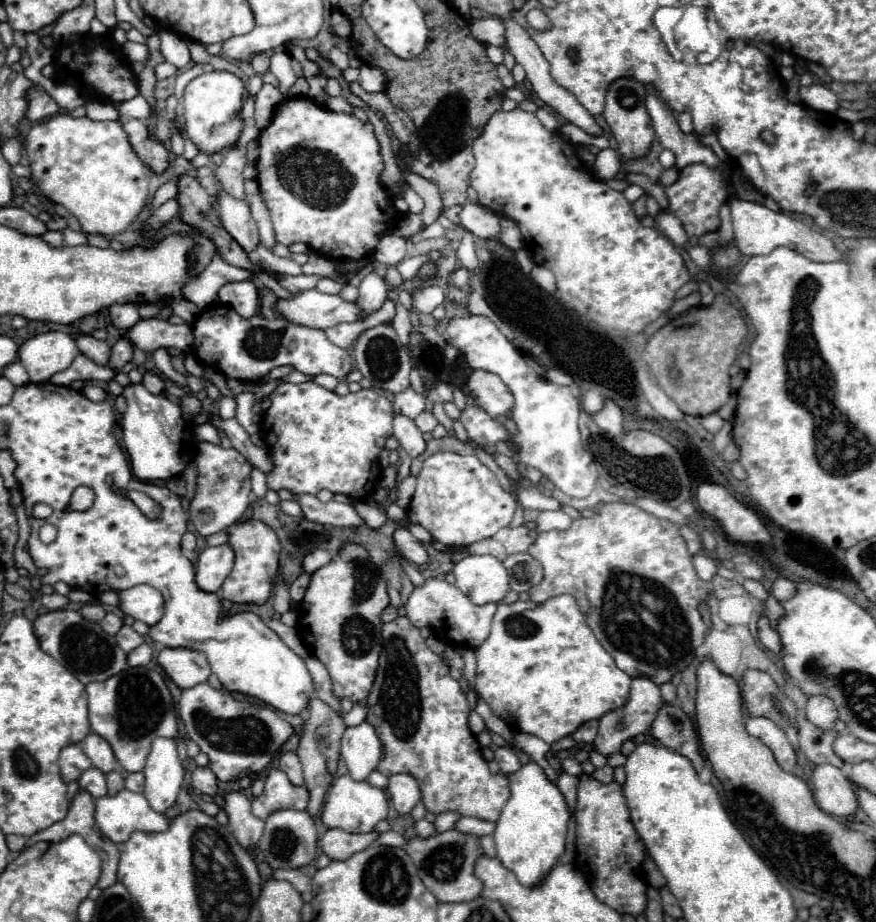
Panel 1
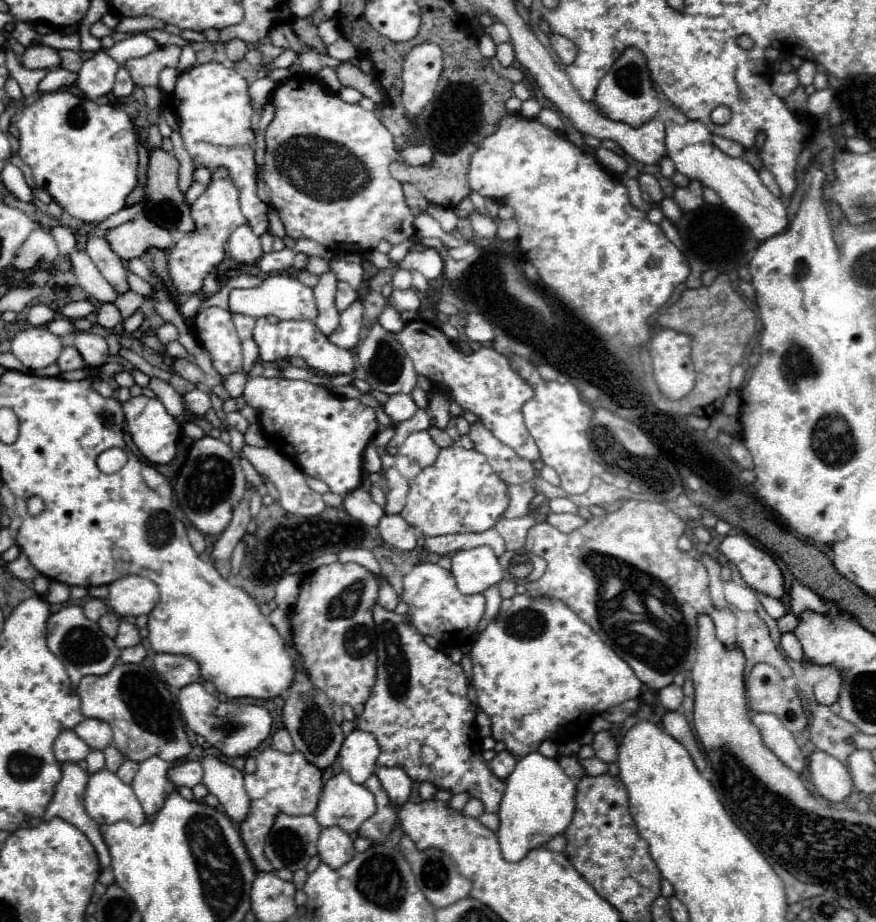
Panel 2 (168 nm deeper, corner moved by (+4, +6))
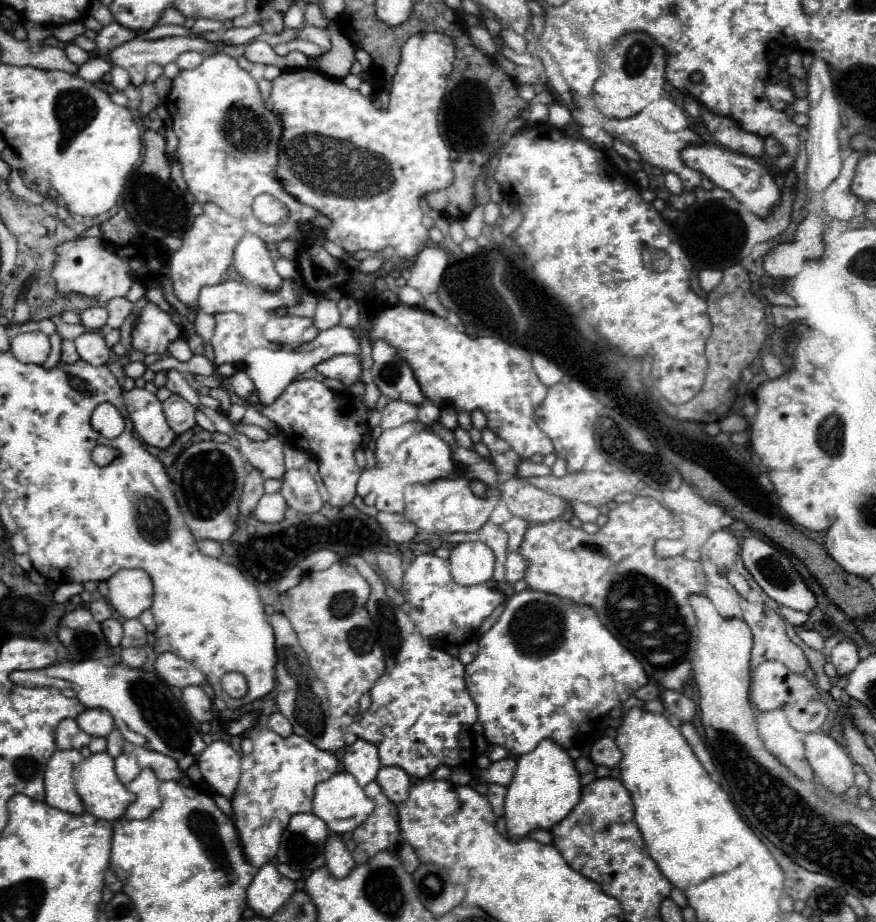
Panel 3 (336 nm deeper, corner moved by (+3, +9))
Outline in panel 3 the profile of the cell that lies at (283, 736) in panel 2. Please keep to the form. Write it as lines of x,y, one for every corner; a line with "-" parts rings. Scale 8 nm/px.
274,712
274,714
270,716
268,726
270,726
274,732
278,732
280,736
290,736
290,734
292,734
292,726
290,726
290,722
288,722
286,716
282,716
280,712

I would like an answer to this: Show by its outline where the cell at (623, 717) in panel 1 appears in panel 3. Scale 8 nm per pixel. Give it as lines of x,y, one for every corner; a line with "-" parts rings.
608,736
596,740
590,748
590,760
594,762
594,766
606,766
606,768
614,768
618,766
618,762
622,760
622,752
618,750
616,742

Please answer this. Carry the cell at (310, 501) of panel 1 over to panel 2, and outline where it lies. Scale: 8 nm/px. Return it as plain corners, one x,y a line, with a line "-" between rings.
245,445
243,447
243,457
263,475
267,477
269,481
275,483
277,491
279,491
279,505
287,511
287,513
293,513
293,515
301,515
301,517
313,517
313,515
319,515
321,511
327,509
327,505
323,503
321,495
315,493
305,477
303,477
303,471
301,467
297,467
297,463
293,463
289,459
289,455
281,455
281,451
277,451
275,447
253,447
253,445

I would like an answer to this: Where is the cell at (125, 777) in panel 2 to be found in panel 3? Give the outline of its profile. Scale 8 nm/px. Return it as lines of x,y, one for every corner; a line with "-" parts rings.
122,752
120,756
114,758
114,770
122,784
132,782
140,774
138,760
134,760
134,754
130,754
130,752

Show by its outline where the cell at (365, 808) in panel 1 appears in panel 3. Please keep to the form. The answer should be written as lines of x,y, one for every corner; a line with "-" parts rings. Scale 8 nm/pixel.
336,772
332,778
316,784
312,814
324,820
336,834
352,832
370,816
372,810
374,802
348,772

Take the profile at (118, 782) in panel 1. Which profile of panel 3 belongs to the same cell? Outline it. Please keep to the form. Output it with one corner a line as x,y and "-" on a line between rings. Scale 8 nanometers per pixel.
114,728
114,732
110,732
110,736
108,736
106,740
108,740
108,750
106,750
106,752
110,752
110,756
112,756
112,758
116,758
116,756
122,752
124,736
120,734
120,730
116,730
116,728

